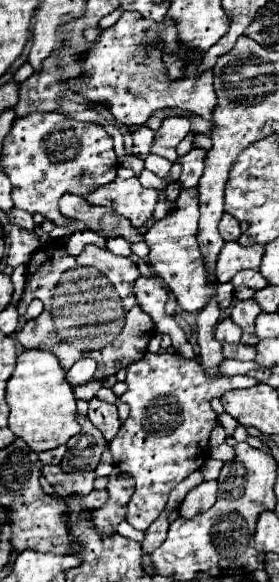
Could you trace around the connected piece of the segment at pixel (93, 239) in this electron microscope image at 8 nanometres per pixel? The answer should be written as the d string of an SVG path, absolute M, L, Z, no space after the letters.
M76 231L70 235L70 239L66 241L66 247L70 249L72 255L78 255L82 251L84 245L96 245L96 247L106 247L106 239L94 231Z

